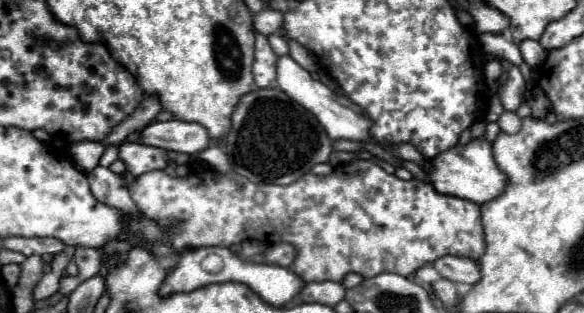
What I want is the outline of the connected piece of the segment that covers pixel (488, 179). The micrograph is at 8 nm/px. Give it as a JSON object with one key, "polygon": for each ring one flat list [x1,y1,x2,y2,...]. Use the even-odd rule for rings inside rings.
{"polygon":[[485,138,471,140,467,146,455,146,443,154,439,154,435,160,431,160,433,170,429,172,429,178,433,182,433,188,439,194,449,194,457,198,465,198,477,204,485,204,489,200,495,200,499,194,503,194,507,186,507,174,499,170,491,146]]}

